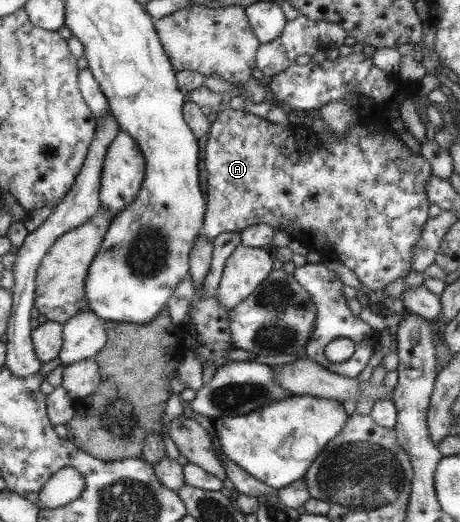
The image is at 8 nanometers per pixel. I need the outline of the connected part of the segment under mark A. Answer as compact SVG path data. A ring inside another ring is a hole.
M223 107L223 111L213 116L211 132L205 148L205 165L208 172L208 192L205 220L201 234L210 239L215 239L223 233L242 233L252 224L270 224L277 230L286 232L291 240L300 242L307 247L311 255L325 260L327 263L340 260L348 266L362 282L364 290L371 296L377 297L389 282L402 278L411 272L413 266L414 247L417 246L423 227L427 222L427 208L430 201L427 198L426 182L432 175L430 164L420 154L413 154L391 131L378 130L375 122L359 117L355 124L343 136L336 137L334 132L325 124L322 132L315 132L315 128L305 127L302 124L292 126L276 124L255 115L255 112L236 111L235 108Z

